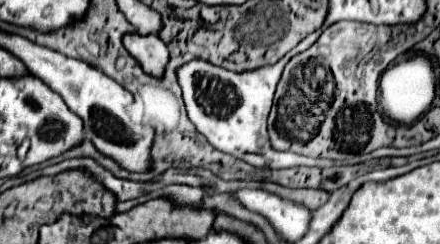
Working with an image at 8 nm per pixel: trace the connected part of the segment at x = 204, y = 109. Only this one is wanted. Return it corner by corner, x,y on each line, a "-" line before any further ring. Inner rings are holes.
323,29
313,31
307,35
297,47
293,47
285,57
281,57
275,65
265,65
259,69
251,71
227,71
219,65
213,65
203,59
193,59
177,69
179,85
185,91
185,107
189,113
191,123
199,133
207,137
207,141
219,149
225,151
237,159
243,159
255,167
271,167
271,169
285,169
285,167
299,167
299,165
309,165
309,167
329,167
333,161
329,159
313,159
297,153
281,153
271,147
267,129
267,119
271,103
273,103
273,93
275,85
279,83
281,71
285,63
311,47
315,39
321,35

